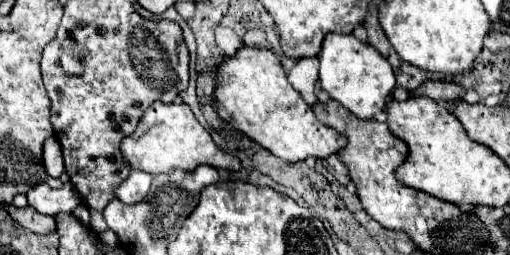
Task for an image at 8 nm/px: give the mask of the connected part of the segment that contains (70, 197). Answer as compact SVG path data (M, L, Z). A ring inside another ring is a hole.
M39 182L27 192L26 196L29 198L29 204L37 212L49 216L55 216L59 212L73 212L73 208L79 204L77 192L75 188L71 188L71 184L59 190L51 190L45 182Z

